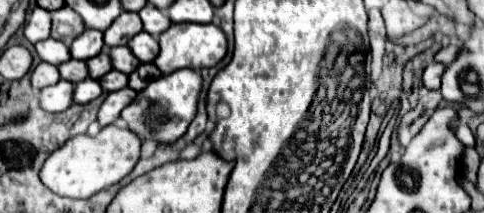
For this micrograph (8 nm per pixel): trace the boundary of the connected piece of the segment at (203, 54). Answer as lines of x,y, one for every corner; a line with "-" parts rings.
181,23
181,25
171,25
165,33
159,37
161,51
157,59
153,61
163,73
173,73
177,69
189,67
189,69
205,69
217,65
225,53
227,53
227,37
221,27
209,23
209,25
193,25
193,23

